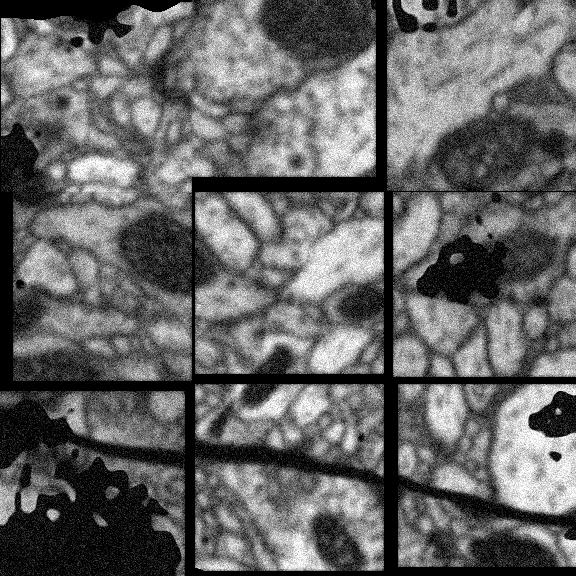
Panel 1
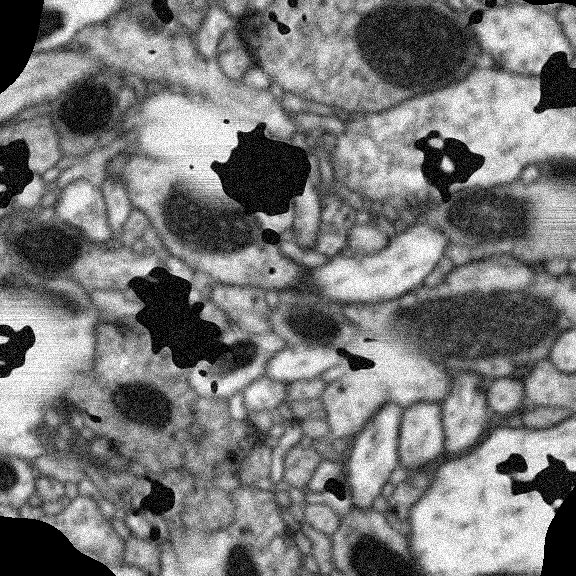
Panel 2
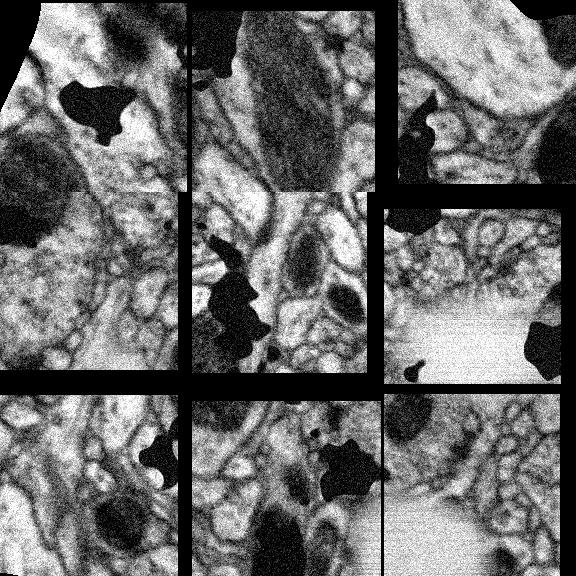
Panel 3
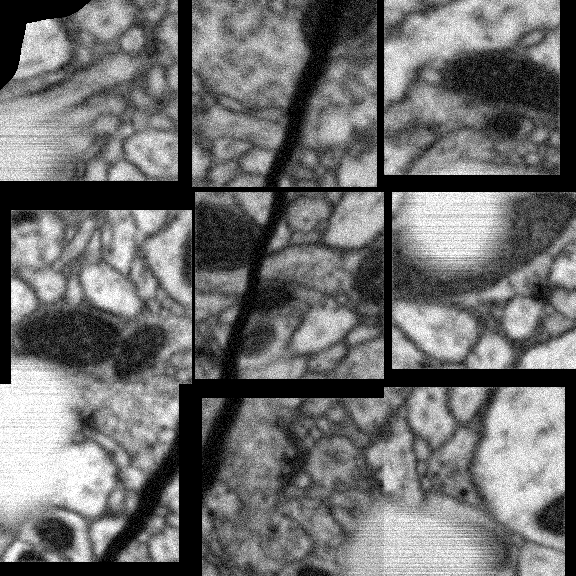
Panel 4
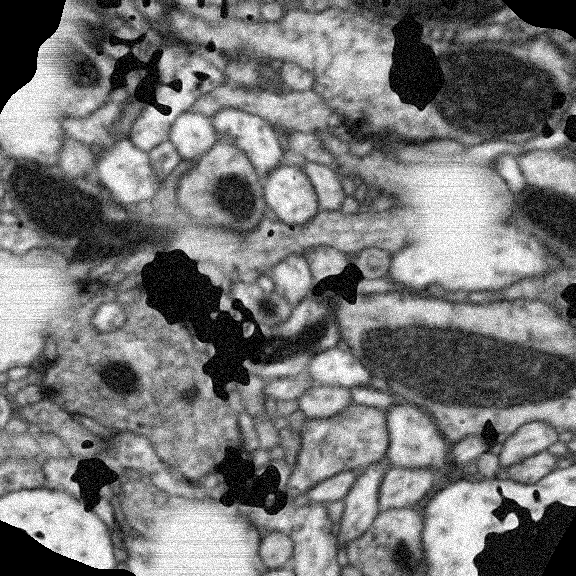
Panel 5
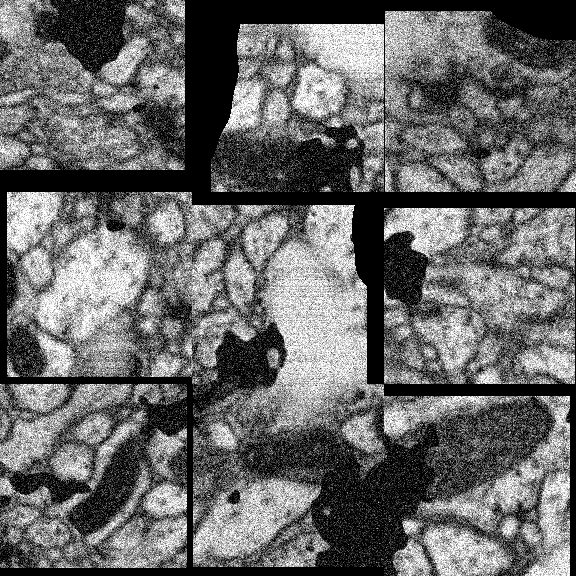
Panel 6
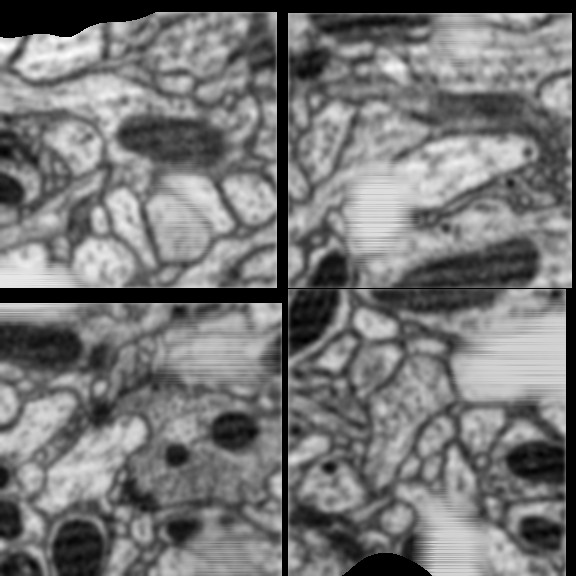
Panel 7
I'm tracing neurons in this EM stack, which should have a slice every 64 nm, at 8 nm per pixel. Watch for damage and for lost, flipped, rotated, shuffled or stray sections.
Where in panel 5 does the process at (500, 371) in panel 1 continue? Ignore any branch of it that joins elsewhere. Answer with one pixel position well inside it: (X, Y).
(401, 488)

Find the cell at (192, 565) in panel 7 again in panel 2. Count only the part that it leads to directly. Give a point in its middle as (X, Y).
(143, 553)

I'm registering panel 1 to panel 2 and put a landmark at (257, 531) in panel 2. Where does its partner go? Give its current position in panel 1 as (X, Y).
(343, 505)

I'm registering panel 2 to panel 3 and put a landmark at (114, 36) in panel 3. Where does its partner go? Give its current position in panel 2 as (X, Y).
(567, 159)

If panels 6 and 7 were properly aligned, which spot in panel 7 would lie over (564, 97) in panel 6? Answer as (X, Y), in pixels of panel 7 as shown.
(371, 81)

